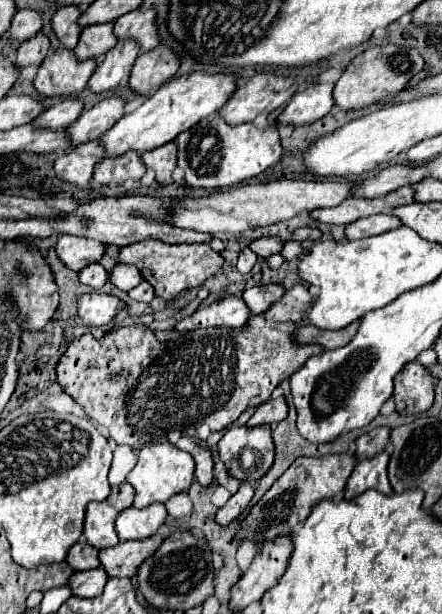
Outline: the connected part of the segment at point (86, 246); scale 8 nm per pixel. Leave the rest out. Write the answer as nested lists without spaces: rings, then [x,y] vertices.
[[[60,235],[56,243],[56,255],[68,269],[80,271],[104,255],[104,243],[78,235]]]

